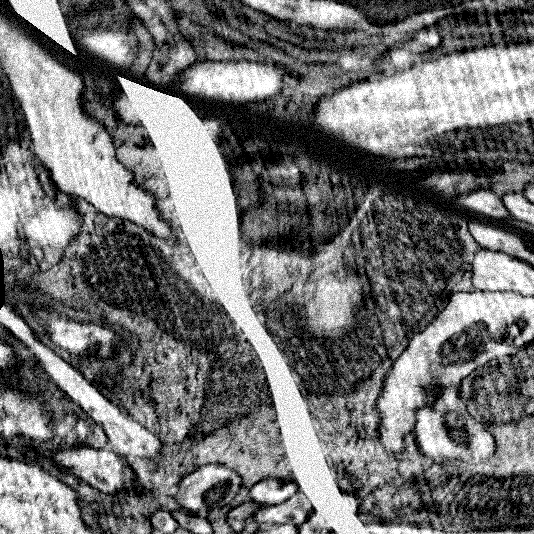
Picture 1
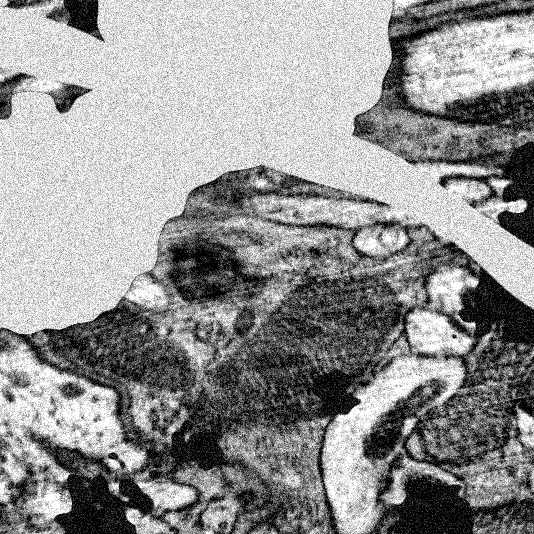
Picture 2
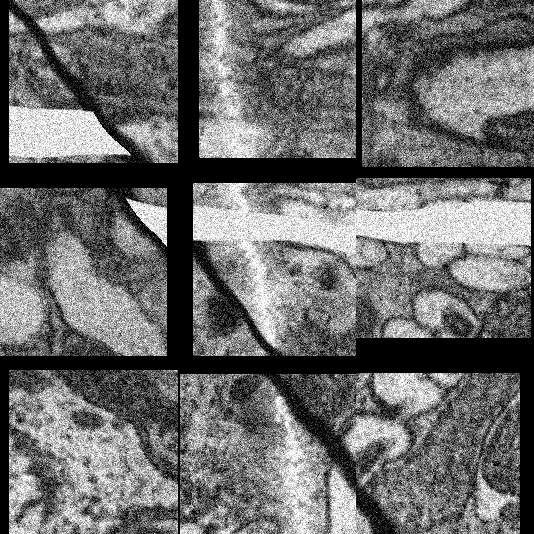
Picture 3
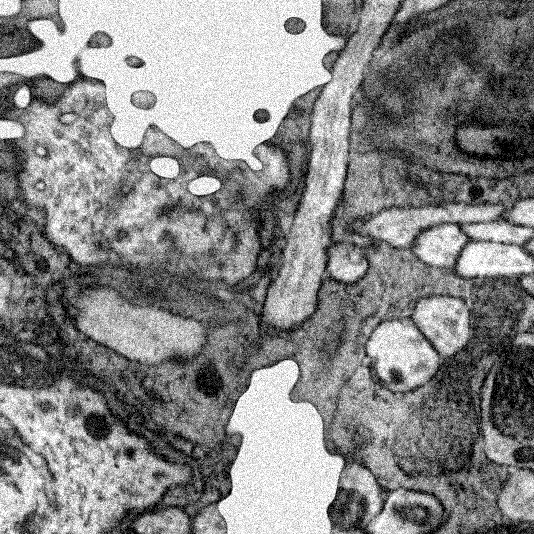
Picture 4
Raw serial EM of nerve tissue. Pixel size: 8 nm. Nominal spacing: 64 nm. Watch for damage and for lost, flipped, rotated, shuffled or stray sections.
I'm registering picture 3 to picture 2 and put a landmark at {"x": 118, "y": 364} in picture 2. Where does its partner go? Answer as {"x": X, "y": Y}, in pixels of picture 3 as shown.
{"x": 128, "y": 406}

